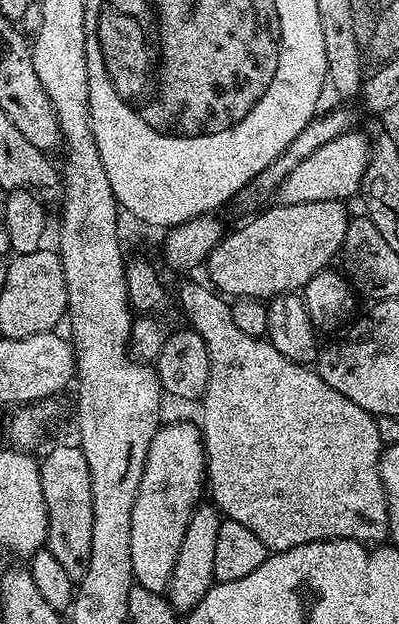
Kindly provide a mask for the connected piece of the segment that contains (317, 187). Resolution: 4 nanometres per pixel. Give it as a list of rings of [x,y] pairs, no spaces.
[[[349,131],[341,137],[330,139],[330,143],[322,143],[318,151],[306,155],[278,186],[281,202],[293,205],[307,201],[334,201],[349,199],[361,192],[365,161],[370,153],[370,144],[360,133]]]

